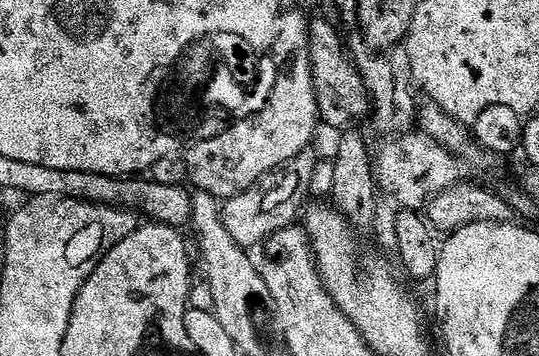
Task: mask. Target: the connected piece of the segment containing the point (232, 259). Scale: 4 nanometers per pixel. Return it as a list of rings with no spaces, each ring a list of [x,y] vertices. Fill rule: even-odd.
[[[196,190],[192,194],[193,211],[191,225],[197,228],[197,237],[201,240],[201,253],[205,256],[205,273],[209,276],[209,289],[213,292],[212,308],[216,314],[229,321],[247,318],[248,328],[256,328],[257,301],[265,301],[269,296],[267,283],[261,277],[260,268],[248,257],[246,250],[238,245],[237,240],[227,231],[223,216],[223,205],[207,191]]]

